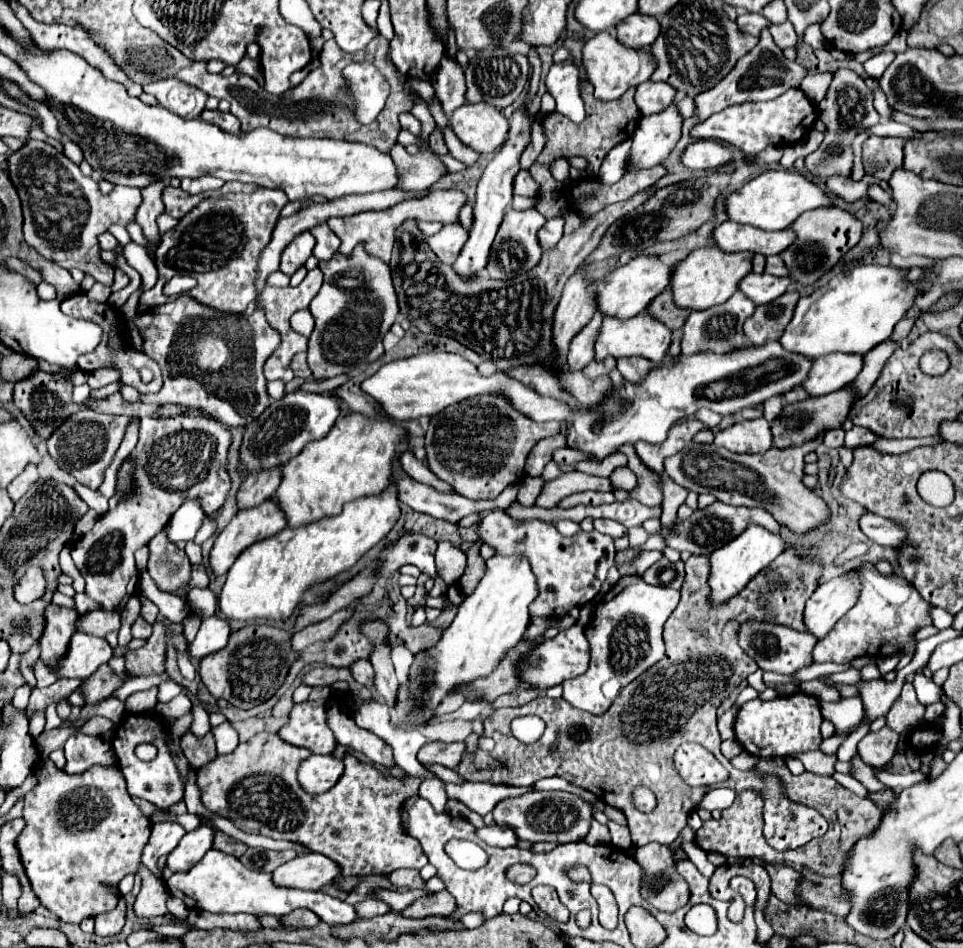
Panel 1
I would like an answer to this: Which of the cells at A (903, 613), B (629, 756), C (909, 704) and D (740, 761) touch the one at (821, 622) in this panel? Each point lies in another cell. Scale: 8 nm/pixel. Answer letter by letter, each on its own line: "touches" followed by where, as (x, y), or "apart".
A: touches (849, 609)
B: touches (804, 606)
C: apart
D: apart

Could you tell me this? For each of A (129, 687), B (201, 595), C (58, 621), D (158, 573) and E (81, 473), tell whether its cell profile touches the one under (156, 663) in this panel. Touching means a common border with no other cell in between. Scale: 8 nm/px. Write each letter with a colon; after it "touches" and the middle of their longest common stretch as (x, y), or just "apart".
A: touches (147, 676)
B: apart
C: apart
D: apart
E: apart

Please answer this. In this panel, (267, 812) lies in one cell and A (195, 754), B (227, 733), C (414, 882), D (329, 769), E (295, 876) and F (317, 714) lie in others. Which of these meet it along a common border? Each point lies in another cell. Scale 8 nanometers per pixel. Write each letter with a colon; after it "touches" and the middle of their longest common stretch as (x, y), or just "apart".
A: touches (207, 763)
B: touches (230, 752)
C: touches (404, 868)
D: touches (319, 793)
E: touches (327, 857)
F: touches (294, 745)

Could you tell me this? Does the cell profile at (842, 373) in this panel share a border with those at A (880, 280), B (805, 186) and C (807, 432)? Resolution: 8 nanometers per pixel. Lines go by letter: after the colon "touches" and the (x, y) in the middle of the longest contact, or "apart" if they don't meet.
A: touches (838, 352)
B: apart
C: touches (830, 392)

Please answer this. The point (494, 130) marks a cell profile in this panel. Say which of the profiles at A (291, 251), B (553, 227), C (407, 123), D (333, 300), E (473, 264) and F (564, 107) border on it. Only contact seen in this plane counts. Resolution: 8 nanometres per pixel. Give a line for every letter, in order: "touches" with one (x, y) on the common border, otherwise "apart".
A: apart
B: apart
C: apart
D: apart
E: touches (506, 138)
F: apart

